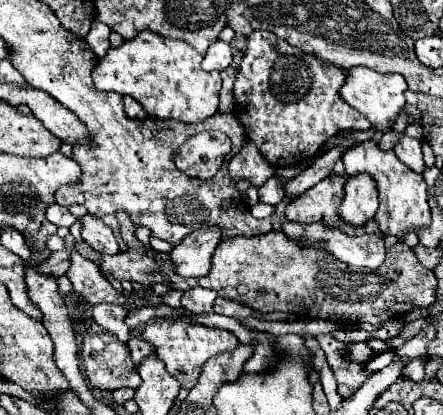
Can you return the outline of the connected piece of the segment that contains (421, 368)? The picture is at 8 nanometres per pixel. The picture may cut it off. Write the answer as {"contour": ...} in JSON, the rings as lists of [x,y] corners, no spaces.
{"contour":[[[421,359],[412,360],[403,370],[402,375],[420,382],[425,376],[425,365]]]}

